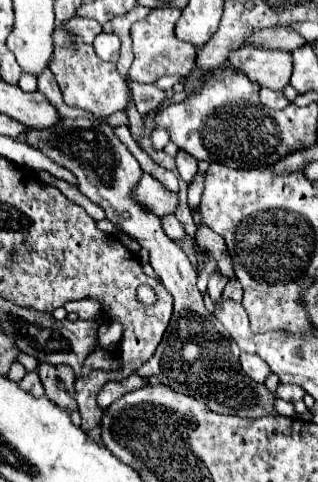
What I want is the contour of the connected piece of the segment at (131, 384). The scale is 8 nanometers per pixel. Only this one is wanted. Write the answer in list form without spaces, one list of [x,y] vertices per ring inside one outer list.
[[[128,376],[128,378],[124,378],[124,380],[118,380],[118,382],[108,382],[104,388],[102,388],[102,392],[100,392],[100,396],[98,396],[98,404],[102,406],[102,408],[108,408],[108,404],[112,404],[112,402],[116,402],[120,396],[124,396],[126,392],[132,392],[132,390],[136,390],[136,388],[144,388],[144,386],[148,386],[148,382],[146,382],[146,378],[142,378],[142,376]]]

